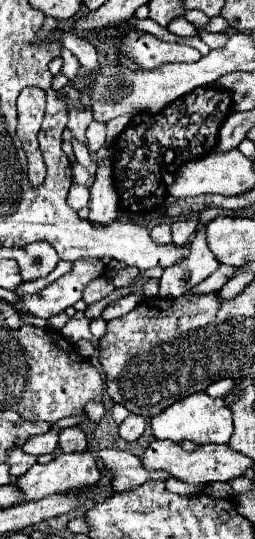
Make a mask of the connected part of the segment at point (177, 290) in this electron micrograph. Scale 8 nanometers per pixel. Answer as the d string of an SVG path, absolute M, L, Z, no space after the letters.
M202 228L190 244L190 254L178 264L166 268L166 272L162 274L160 296L170 300L184 296L188 290L192 290L196 284L208 278L218 266L220 262L206 244L206 228Z

